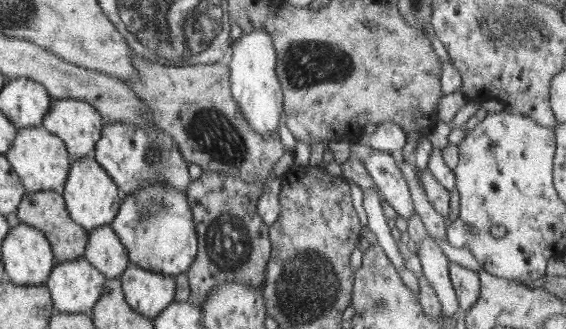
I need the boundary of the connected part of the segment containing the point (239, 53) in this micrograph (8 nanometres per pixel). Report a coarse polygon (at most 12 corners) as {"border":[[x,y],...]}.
{"border":[[265,28],[232,43],[235,100],[257,132],[285,112],[277,49]]}

